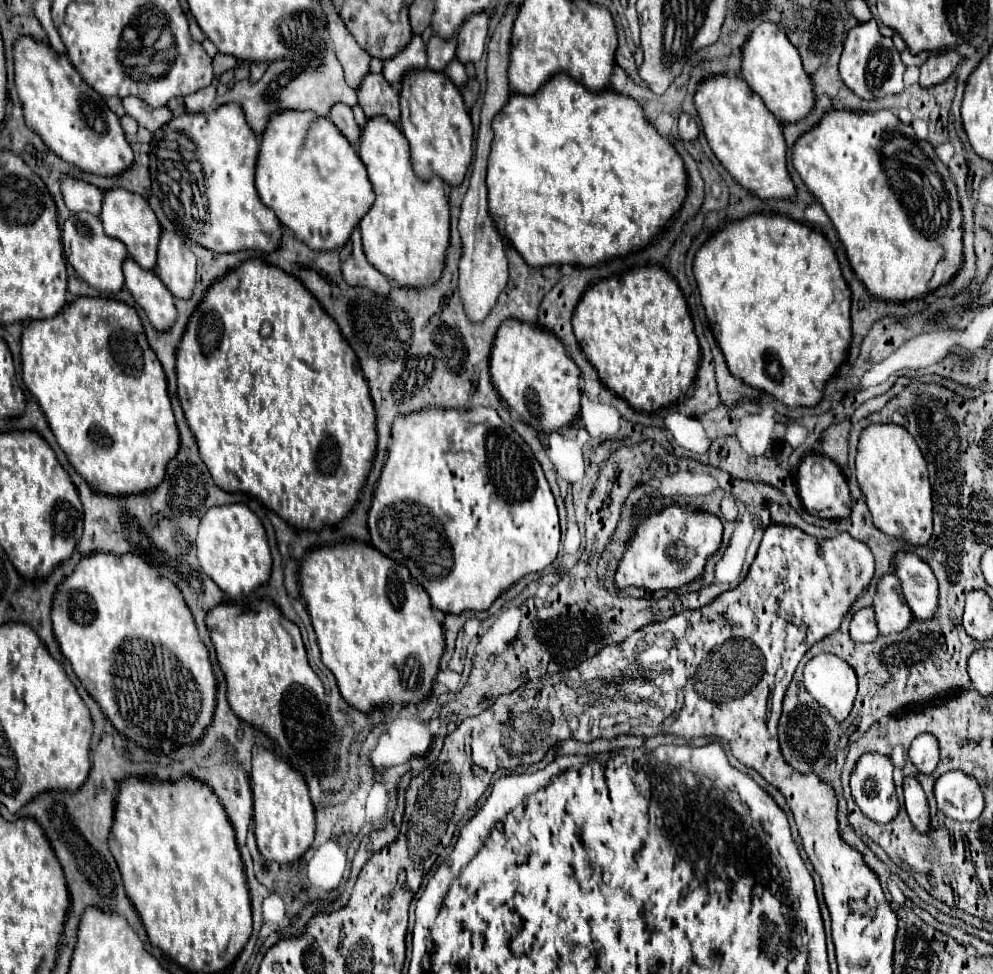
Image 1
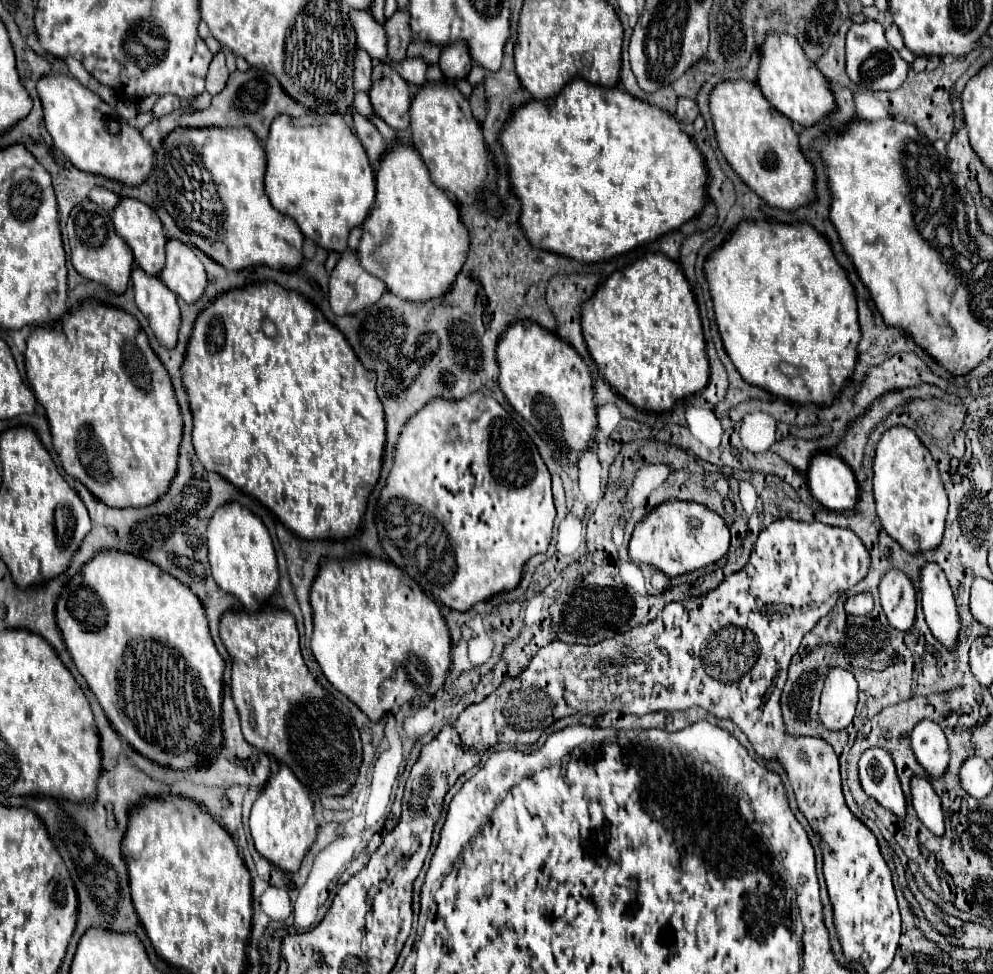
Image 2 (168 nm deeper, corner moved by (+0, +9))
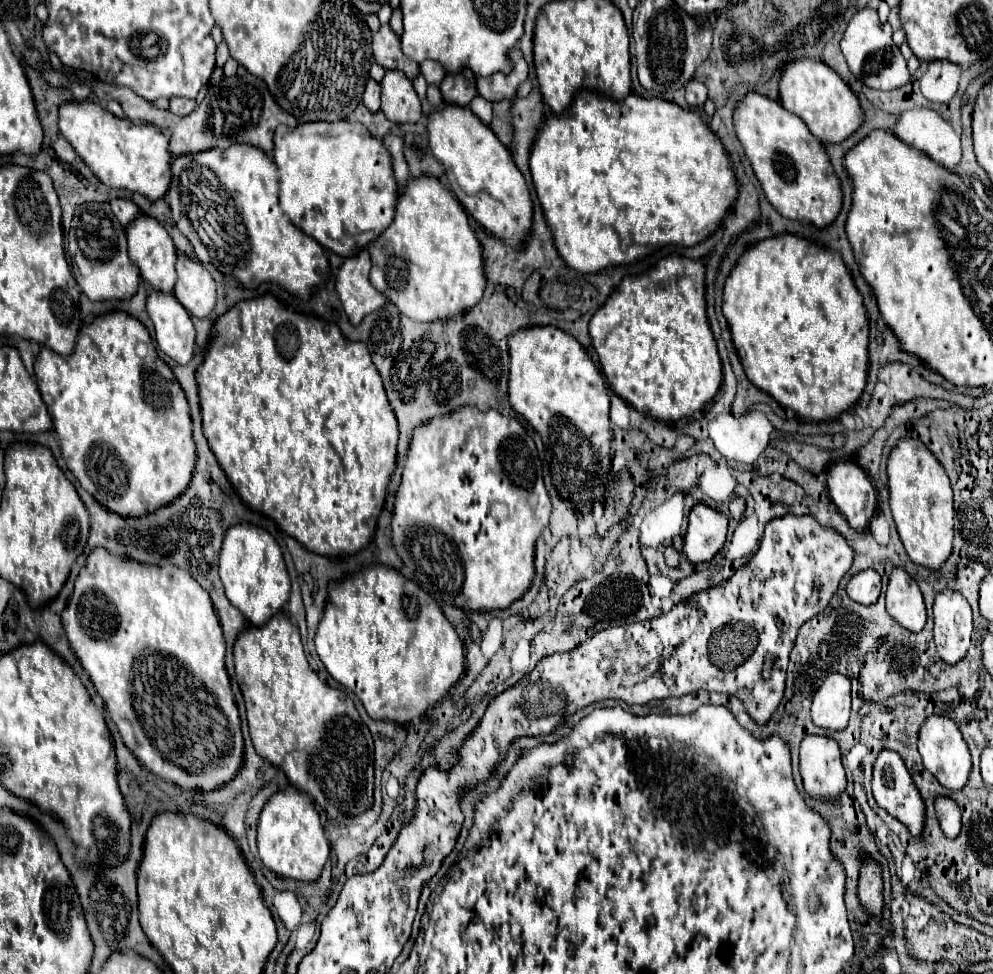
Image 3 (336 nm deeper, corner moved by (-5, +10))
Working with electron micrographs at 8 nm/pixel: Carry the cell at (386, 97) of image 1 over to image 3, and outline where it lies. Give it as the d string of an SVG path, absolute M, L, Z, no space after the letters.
M385 72L381 80L381 110L393 124L417 124L421 120L421 100L403 72Z

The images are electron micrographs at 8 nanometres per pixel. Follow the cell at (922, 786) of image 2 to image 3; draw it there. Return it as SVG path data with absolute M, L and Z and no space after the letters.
M937 796L935 798L935 812L939 826L947 838L957 838L961 830L961 812L959 806L947 798L947 796Z

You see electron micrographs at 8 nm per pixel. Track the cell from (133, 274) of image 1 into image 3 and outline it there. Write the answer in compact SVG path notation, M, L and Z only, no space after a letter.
M151 290L147 314L155 326L159 348L179 364L187 364L195 350L195 328L189 312L171 292Z

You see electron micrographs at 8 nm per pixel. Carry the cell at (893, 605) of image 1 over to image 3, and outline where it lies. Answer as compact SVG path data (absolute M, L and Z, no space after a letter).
M895 568L889 576L887 612L911 632L921 632L925 626L925 604L921 590L903 568Z

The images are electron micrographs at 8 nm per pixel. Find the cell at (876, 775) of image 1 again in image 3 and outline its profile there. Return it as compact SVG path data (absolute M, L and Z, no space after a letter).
M883 750L877 756L877 762L873 766L873 796L875 796L875 802L881 808L885 808L889 814L893 814L897 820L901 820L913 836L919 836L919 832L923 828L925 806L923 806L923 800L921 800L909 772L907 772L901 756L893 750Z

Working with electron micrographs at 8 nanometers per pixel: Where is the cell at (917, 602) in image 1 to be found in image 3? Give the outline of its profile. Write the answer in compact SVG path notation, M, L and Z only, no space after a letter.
M941 590L933 604L935 646L947 664L965 658L971 644L971 606L955 590Z

